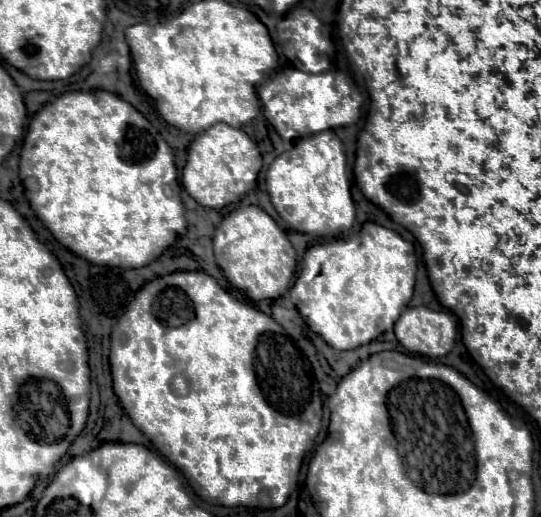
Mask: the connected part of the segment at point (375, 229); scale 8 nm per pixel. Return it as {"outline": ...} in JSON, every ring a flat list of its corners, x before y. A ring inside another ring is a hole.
{"outline":[[369,221,355,239,335,239,309,247,303,257,303,271,291,287,289,295,291,303,299,309,309,329,321,335,327,345,333,349,357,349,393,329,395,319,399,319,403,307,413,297,416,270,417,259,413,245,401,239,397,231]]}

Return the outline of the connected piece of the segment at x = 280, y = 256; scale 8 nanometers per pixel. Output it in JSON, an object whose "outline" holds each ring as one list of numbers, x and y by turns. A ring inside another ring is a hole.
{"outline":[[259,205,231,211,213,235,213,251,217,265,223,269,229,283,253,301,279,299,289,287,297,265,297,255,287,235]]}

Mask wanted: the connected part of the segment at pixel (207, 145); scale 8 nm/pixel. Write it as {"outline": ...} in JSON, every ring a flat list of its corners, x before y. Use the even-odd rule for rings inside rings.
{"outline":[[215,123,207,131,195,137,189,147,187,163,183,167,183,187,199,203,211,209,237,203,249,189,255,187,261,169,261,155,257,145,241,129,227,123]]}

